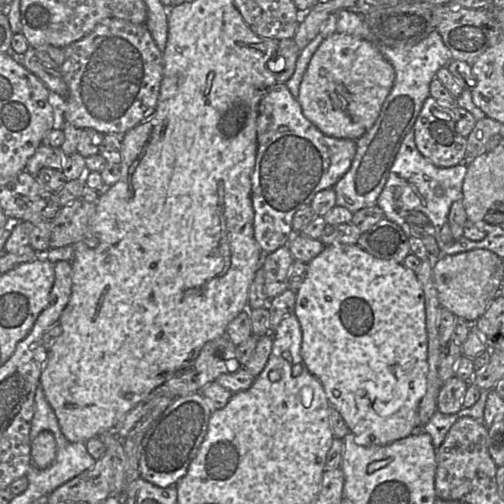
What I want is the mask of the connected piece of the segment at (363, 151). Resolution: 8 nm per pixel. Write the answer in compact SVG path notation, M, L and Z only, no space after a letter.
M340 10L336 15L337 33L353 35L372 43L395 72L393 87L382 105L378 118L373 126L356 140L356 153L351 166L333 187L336 205L355 213L376 204L401 143L413 128L425 100L430 96L431 81L436 78L436 72L445 67L452 57L436 30L414 46L391 48L378 40L364 21L363 15L348 10Z

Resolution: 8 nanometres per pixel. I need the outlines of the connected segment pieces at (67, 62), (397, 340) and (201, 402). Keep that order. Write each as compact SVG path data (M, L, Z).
M109 17L98 23L89 34L63 50L65 58L59 71L67 84L68 94L57 108L59 118L79 129L90 128L101 134L122 136L152 116L163 77L163 56L146 24L134 24Z
M357 244L325 246L324 250L307 264L306 277L296 292L295 315L302 331L301 355L310 371L321 383L327 399L342 416L356 444L371 447L385 446L419 431L418 405L427 389L427 332L425 299L416 273L402 263L377 258Z
M201 392L174 399L145 432L138 451L140 477L158 487L175 486L204 440L211 413L209 401Z

